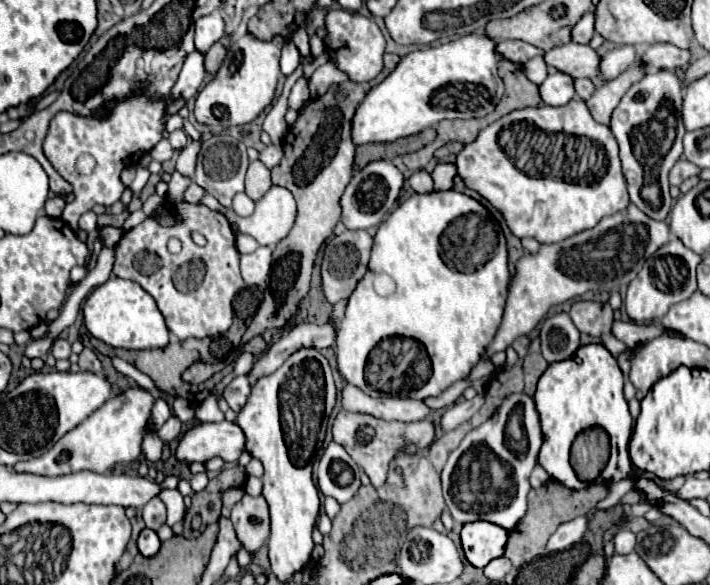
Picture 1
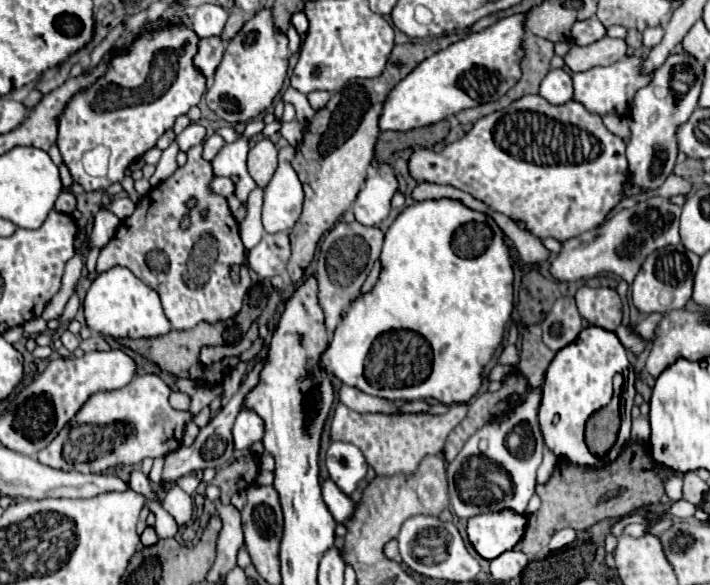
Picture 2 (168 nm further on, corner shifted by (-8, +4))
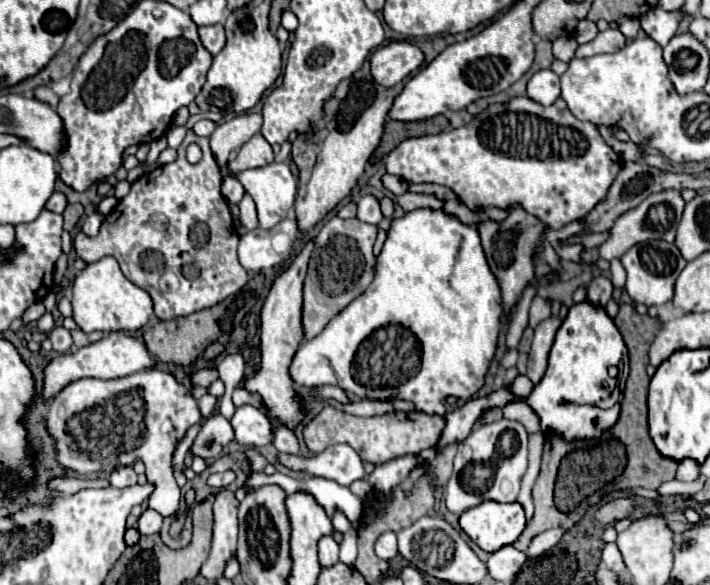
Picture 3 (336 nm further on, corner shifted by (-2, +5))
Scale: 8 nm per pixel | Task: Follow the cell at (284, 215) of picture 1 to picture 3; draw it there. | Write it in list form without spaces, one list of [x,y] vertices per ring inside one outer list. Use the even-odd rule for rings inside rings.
[[[270,163],[234,175],[258,207],[258,221],[262,229],[270,229],[294,207],[296,179],[286,163]]]

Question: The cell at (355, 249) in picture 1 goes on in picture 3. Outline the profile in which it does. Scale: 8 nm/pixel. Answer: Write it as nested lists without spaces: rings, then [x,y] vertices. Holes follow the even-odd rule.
[[[332,217],[320,229],[314,239],[314,251],[304,281],[304,305],[302,305],[302,341],[316,337],[342,309],[346,309],[374,279],[376,257],[372,253],[376,241],[376,227],[358,219]],[[352,247],[352,259],[350,259]]]

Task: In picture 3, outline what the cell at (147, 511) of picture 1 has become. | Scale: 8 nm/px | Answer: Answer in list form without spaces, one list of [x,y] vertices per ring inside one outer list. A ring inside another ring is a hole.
[[[116,467],[110,475],[110,485],[124,489],[124,487],[132,487],[136,485],[136,473],[132,471],[132,467]]]

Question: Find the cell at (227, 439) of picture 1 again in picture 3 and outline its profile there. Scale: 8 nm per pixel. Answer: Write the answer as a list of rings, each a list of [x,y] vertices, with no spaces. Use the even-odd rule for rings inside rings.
[[[244,405],[238,407],[232,417],[232,427],[236,433],[236,441],[246,447],[264,447],[274,439],[274,427],[266,413]]]

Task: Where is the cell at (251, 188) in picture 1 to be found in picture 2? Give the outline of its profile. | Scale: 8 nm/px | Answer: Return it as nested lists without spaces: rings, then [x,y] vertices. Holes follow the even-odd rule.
[[[260,140],[248,152],[248,172],[260,188],[266,188],[278,168],[278,150],[270,140]]]

